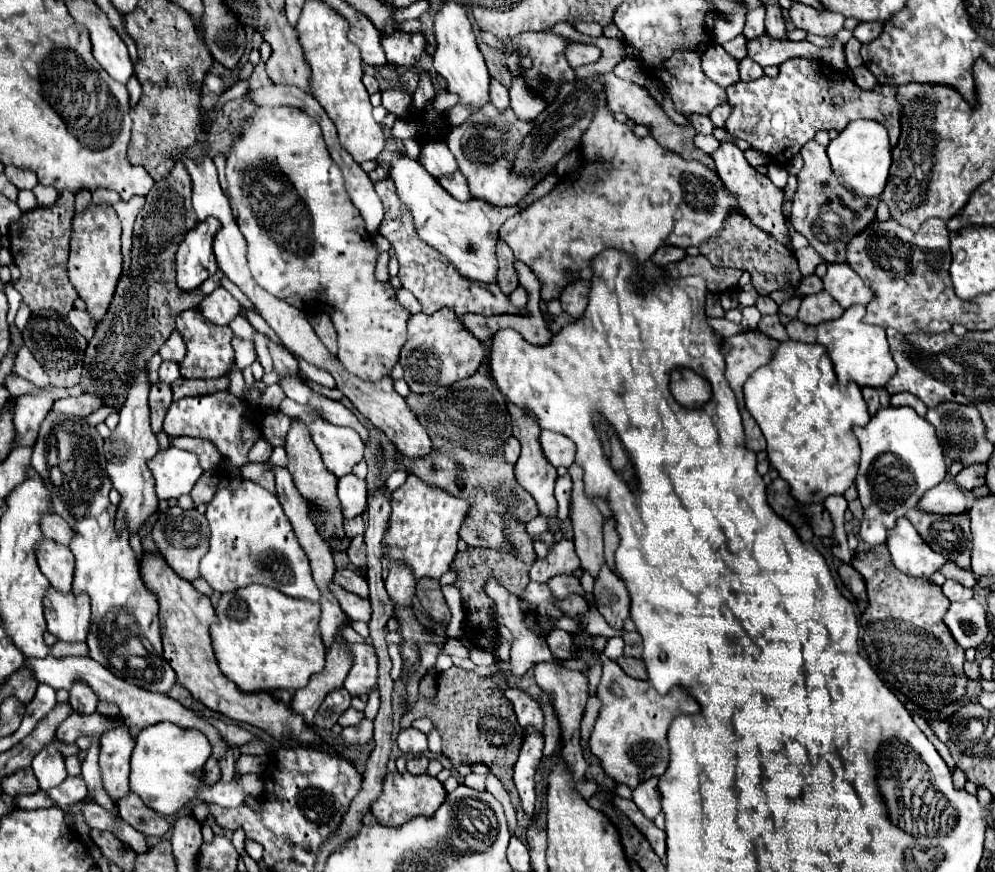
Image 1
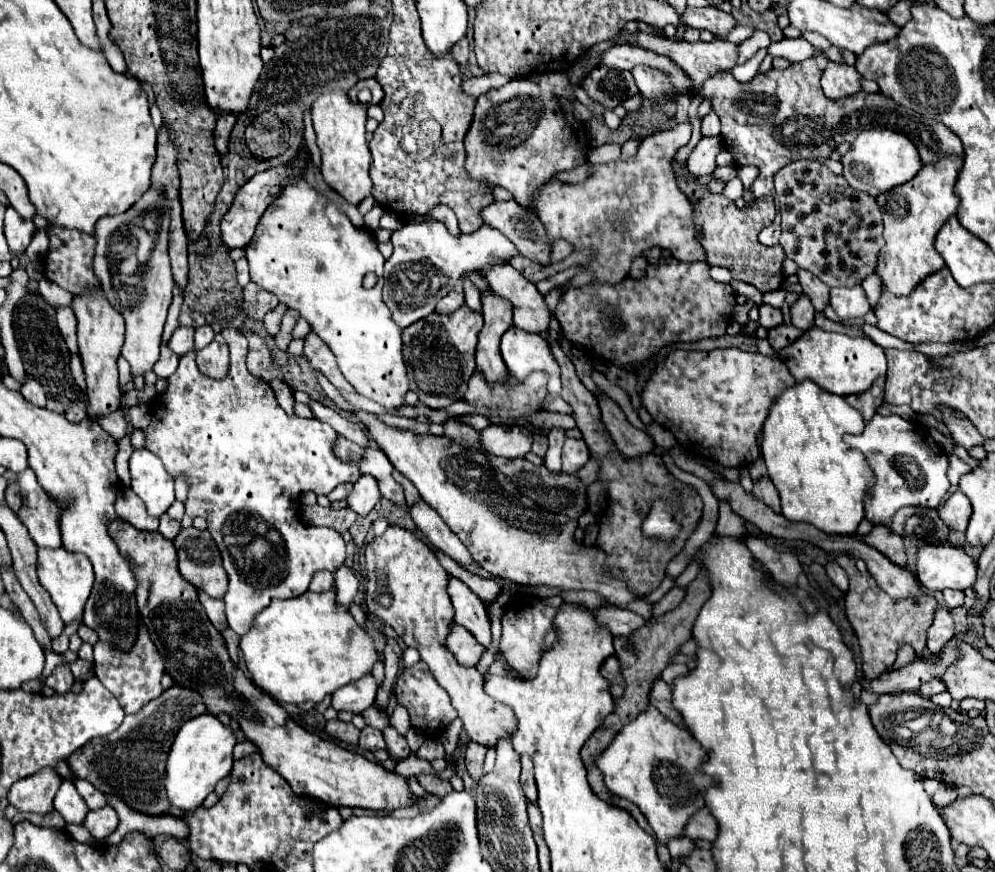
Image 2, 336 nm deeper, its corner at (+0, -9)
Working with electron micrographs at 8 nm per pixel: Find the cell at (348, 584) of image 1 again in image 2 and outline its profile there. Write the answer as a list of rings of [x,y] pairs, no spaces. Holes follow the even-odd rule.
[[[317,572],[317,576],[313,576],[313,580],[311,580],[311,588],[309,590],[327,592],[327,590],[331,590],[333,584],[335,584],[333,572]]]

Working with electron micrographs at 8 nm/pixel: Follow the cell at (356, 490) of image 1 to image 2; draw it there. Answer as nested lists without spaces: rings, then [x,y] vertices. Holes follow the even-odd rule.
[[[361,476],[355,482],[351,494],[347,496],[347,506],[359,516],[367,516],[379,500],[381,500],[381,492],[375,484],[375,478],[373,476]]]

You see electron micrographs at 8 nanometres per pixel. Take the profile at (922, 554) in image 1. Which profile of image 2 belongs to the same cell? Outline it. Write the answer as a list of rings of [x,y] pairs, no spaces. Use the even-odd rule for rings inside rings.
[[[923,546],[917,552],[915,576],[927,590],[965,590],[975,584],[977,564],[953,546]]]

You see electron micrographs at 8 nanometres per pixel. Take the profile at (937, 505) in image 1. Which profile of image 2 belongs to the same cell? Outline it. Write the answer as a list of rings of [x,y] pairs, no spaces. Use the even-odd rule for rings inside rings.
[[[955,490],[939,508],[939,518],[951,528],[951,530],[959,530],[959,532],[965,532],[967,528],[967,522],[969,522],[969,516],[971,516],[971,502],[969,498],[961,492],[961,490]]]

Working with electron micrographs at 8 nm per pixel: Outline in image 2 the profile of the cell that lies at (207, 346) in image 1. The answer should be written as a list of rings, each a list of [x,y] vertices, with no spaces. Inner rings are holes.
[[[215,334],[211,344],[197,350],[199,370],[211,378],[227,376],[227,364],[229,364],[229,350],[227,350],[227,342],[223,340],[221,334]]]

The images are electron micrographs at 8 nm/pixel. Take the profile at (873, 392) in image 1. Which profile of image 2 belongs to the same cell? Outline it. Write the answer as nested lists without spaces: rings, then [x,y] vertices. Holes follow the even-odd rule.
[[[883,376],[875,380],[875,384],[873,384],[867,392],[863,392],[863,394],[857,394],[857,396],[845,396],[845,400],[851,402],[851,406],[853,406],[855,410],[859,410],[867,422],[875,416],[877,408],[883,404],[885,379],[886,377]]]

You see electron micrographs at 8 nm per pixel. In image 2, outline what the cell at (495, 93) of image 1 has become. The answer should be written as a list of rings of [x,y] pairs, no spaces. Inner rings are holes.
[[[463,38],[453,50],[451,50],[455,62],[461,66],[461,68],[467,68],[467,60],[469,60],[469,44],[467,44],[467,38]]]

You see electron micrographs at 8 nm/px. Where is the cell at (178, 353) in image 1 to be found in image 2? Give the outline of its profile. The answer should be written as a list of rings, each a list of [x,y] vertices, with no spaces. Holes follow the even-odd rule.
[[[177,328],[167,346],[177,356],[185,356],[187,352],[191,352],[191,348],[195,348],[195,344],[193,344],[193,328]]]

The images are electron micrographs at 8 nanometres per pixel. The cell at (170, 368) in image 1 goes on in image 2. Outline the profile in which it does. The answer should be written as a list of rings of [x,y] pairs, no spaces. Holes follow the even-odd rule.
[[[167,346],[161,348],[161,358],[155,362],[153,366],[153,372],[159,376],[159,378],[169,378],[175,370],[177,370],[177,364],[179,364],[179,356],[171,354],[171,350]]]

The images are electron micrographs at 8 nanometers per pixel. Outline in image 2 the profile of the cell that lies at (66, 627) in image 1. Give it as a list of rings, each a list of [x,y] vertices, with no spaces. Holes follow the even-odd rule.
[[[63,548],[59,550],[39,550],[39,560],[37,560],[37,576],[41,586],[49,592],[53,604],[59,610],[59,616],[63,618],[65,624],[71,624],[83,616],[85,602],[89,598],[91,586],[93,586],[93,568],[87,556],[83,554],[71,554]]]

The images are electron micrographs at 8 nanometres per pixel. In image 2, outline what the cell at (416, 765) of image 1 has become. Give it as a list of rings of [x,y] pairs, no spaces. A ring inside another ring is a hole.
[[[419,774],[419,776],[417,776],[417,782],[419,782],[429,794],[435,794],[435,796],[439,796],[439,798],[443,798],[447,792],[453,790],[447,780],[443,780],[443,778],[435,776],[435,774]]]

